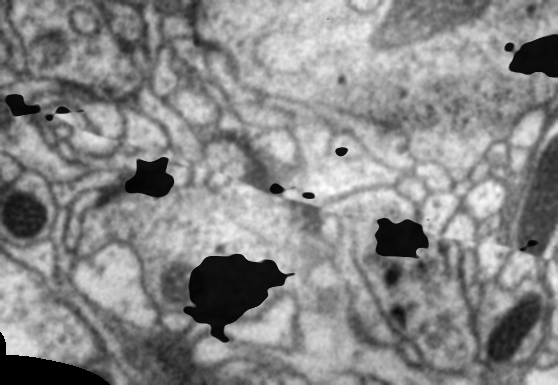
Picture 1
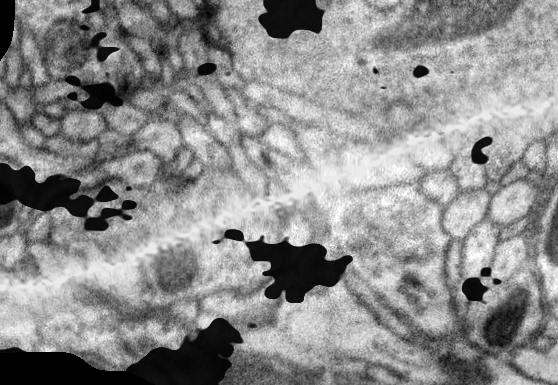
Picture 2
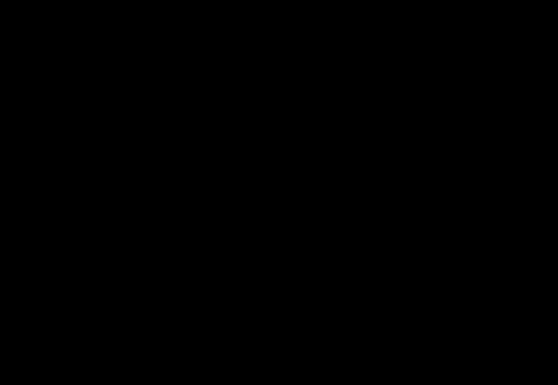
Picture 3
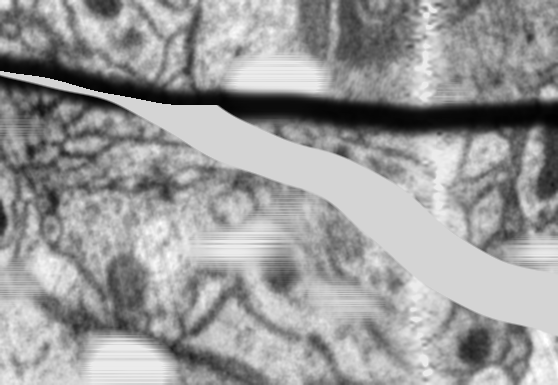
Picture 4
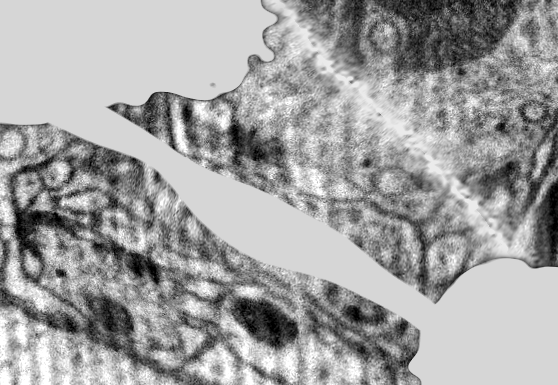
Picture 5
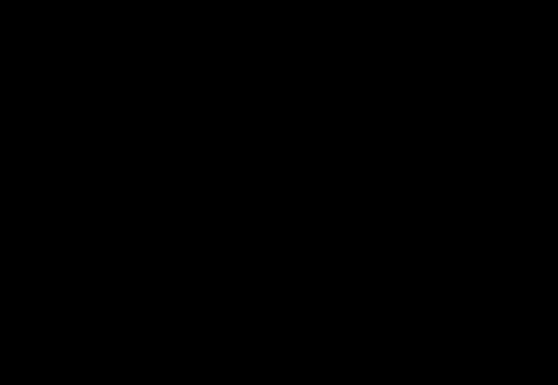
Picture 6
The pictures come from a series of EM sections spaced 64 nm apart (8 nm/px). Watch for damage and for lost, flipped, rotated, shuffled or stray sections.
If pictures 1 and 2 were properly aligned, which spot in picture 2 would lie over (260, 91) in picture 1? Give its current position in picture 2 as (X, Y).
(272, 87)

